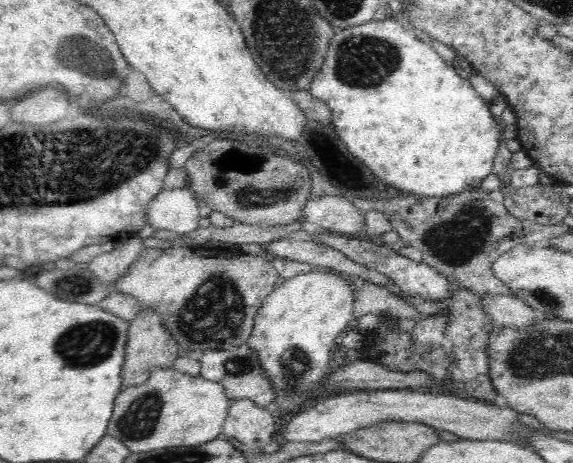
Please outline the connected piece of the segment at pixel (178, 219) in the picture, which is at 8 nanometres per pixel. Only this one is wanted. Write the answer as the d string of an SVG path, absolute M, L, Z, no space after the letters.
M188 186L162 189L148 204L146 222L154 230L166 230L174 234L192 232L198 228L200 208L197 195Z

